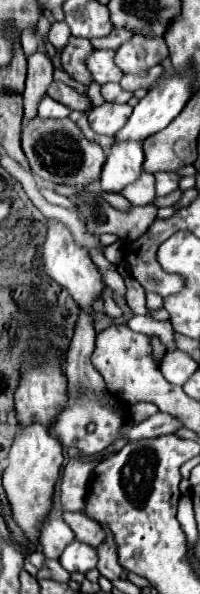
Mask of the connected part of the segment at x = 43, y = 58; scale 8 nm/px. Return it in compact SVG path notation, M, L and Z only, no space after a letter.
M38 50L28 56L28 78L24 90L24 122L36 116L36 106L40 96L46 94L54 76L54 64L46 52Z

